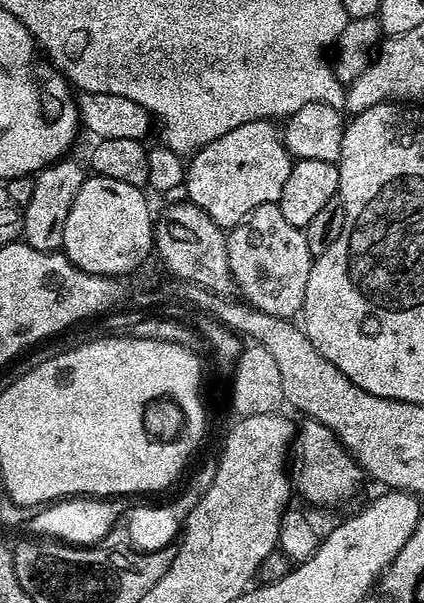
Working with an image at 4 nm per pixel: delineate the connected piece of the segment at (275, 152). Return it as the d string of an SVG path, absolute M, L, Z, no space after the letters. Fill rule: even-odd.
M258 118L225 132L225 136L217 136L217 140L190 155L185 166L186 197L218 226L236 226L253 212L253 208L278 203L281 191L285 189L285 180L289 180L292 161L280 127L274 121Z

